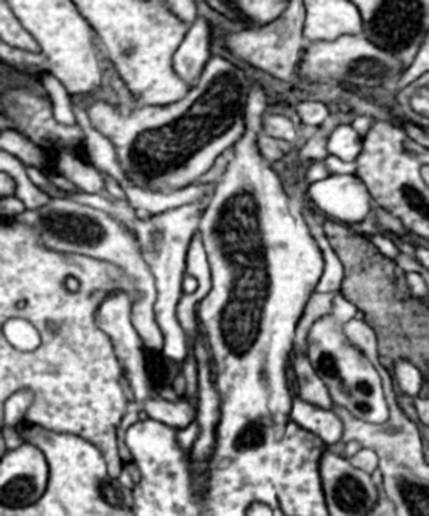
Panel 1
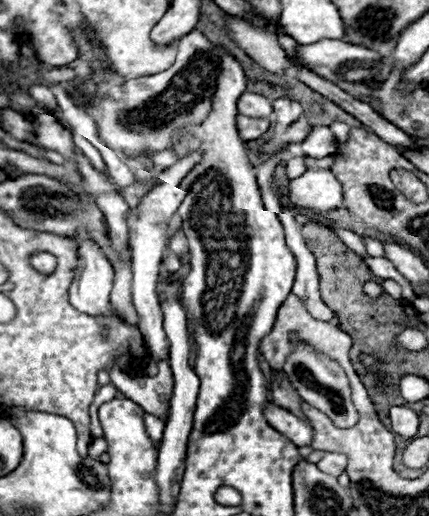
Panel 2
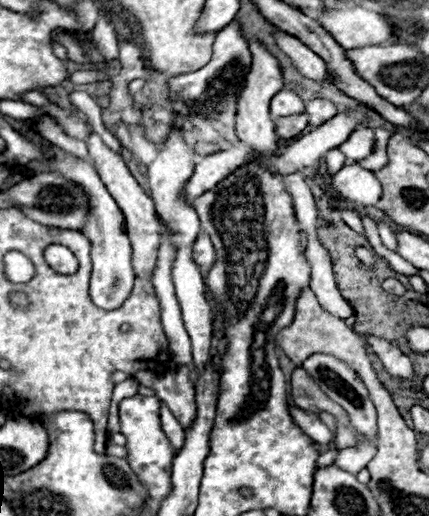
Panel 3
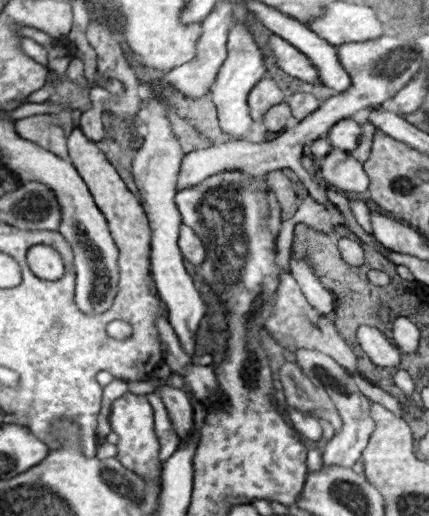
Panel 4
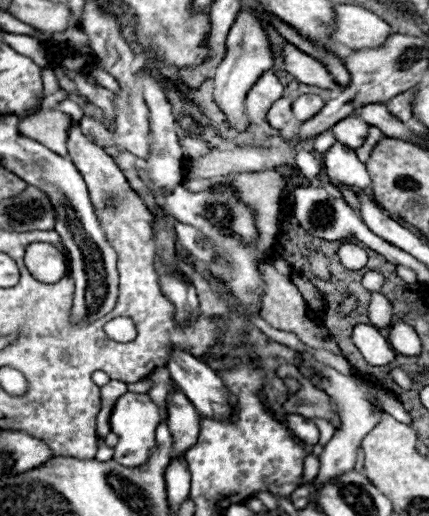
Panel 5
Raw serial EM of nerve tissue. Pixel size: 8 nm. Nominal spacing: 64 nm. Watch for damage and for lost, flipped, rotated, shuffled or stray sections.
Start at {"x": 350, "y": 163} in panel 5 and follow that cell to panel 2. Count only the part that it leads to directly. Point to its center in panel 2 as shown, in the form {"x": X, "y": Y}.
{"x": 315, "y": 189}

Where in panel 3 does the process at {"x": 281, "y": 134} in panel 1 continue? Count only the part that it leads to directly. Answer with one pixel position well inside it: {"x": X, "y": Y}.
{"x": 287, "y": 102}

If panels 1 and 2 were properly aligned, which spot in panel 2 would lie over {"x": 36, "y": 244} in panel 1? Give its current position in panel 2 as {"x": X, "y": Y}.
{"x": 18, "y": 218}

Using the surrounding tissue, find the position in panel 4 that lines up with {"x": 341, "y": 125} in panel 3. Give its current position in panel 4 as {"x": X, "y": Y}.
{"x": 322, "y": 118}

